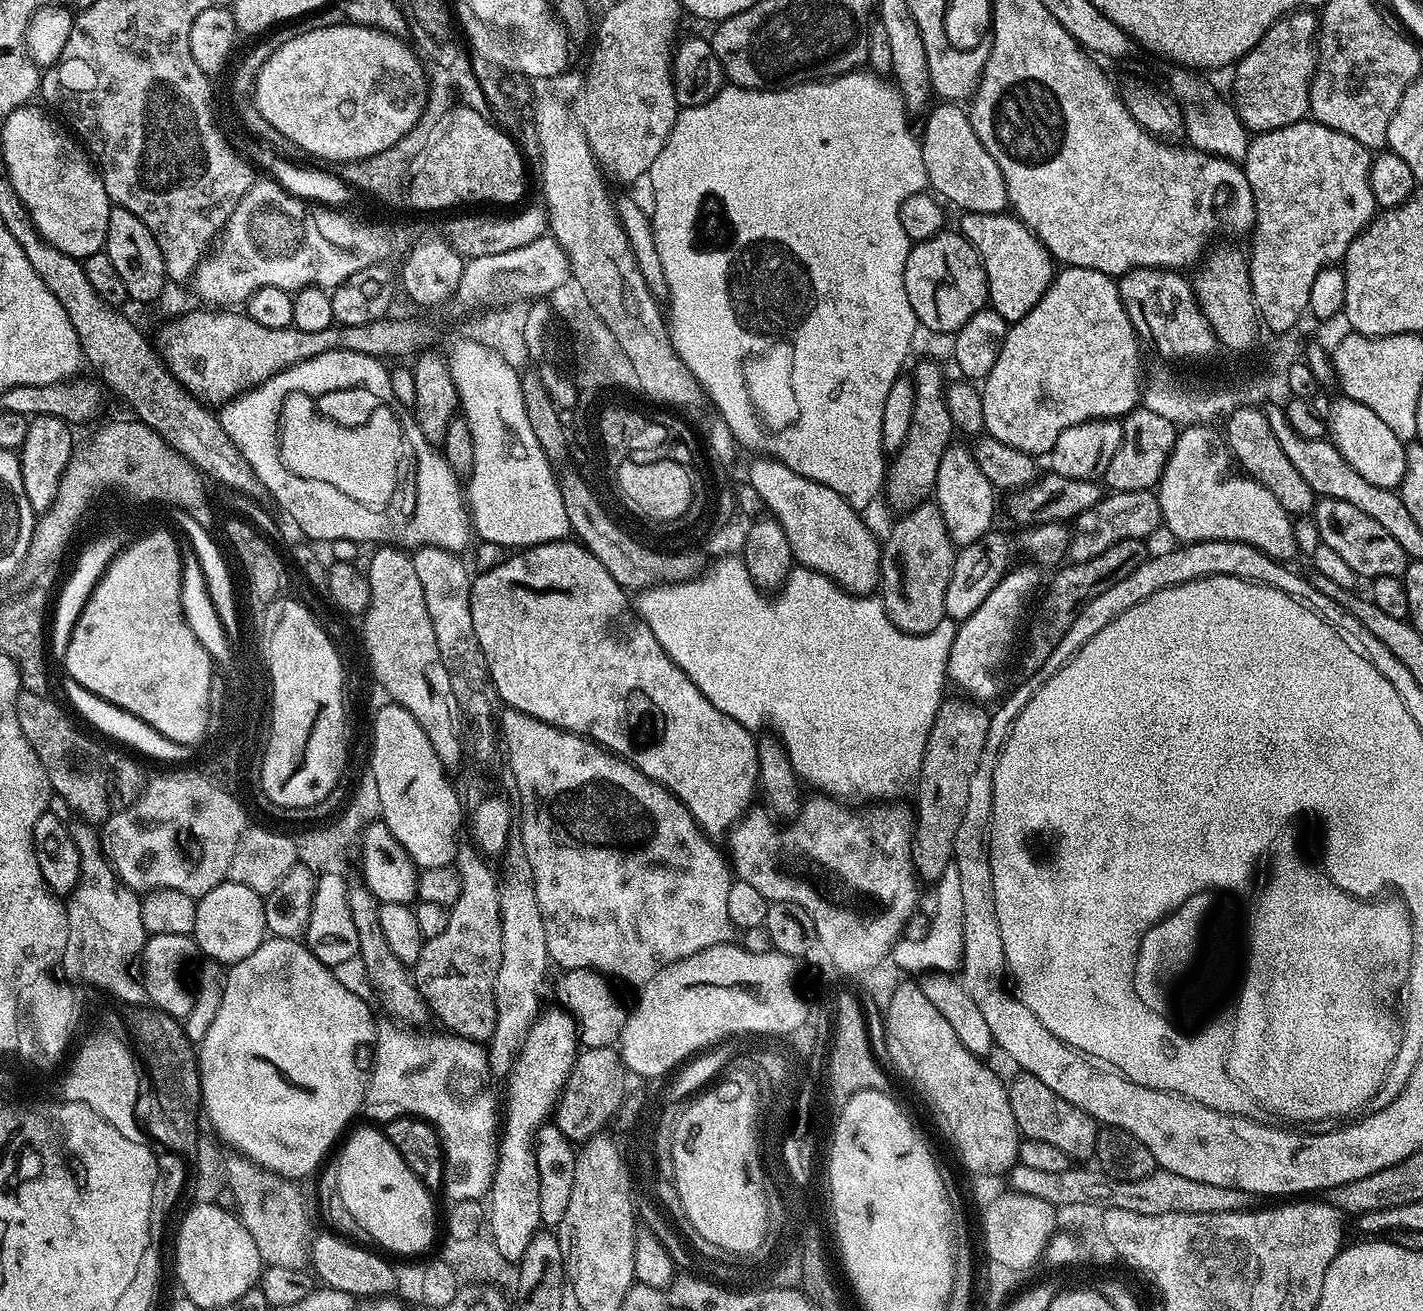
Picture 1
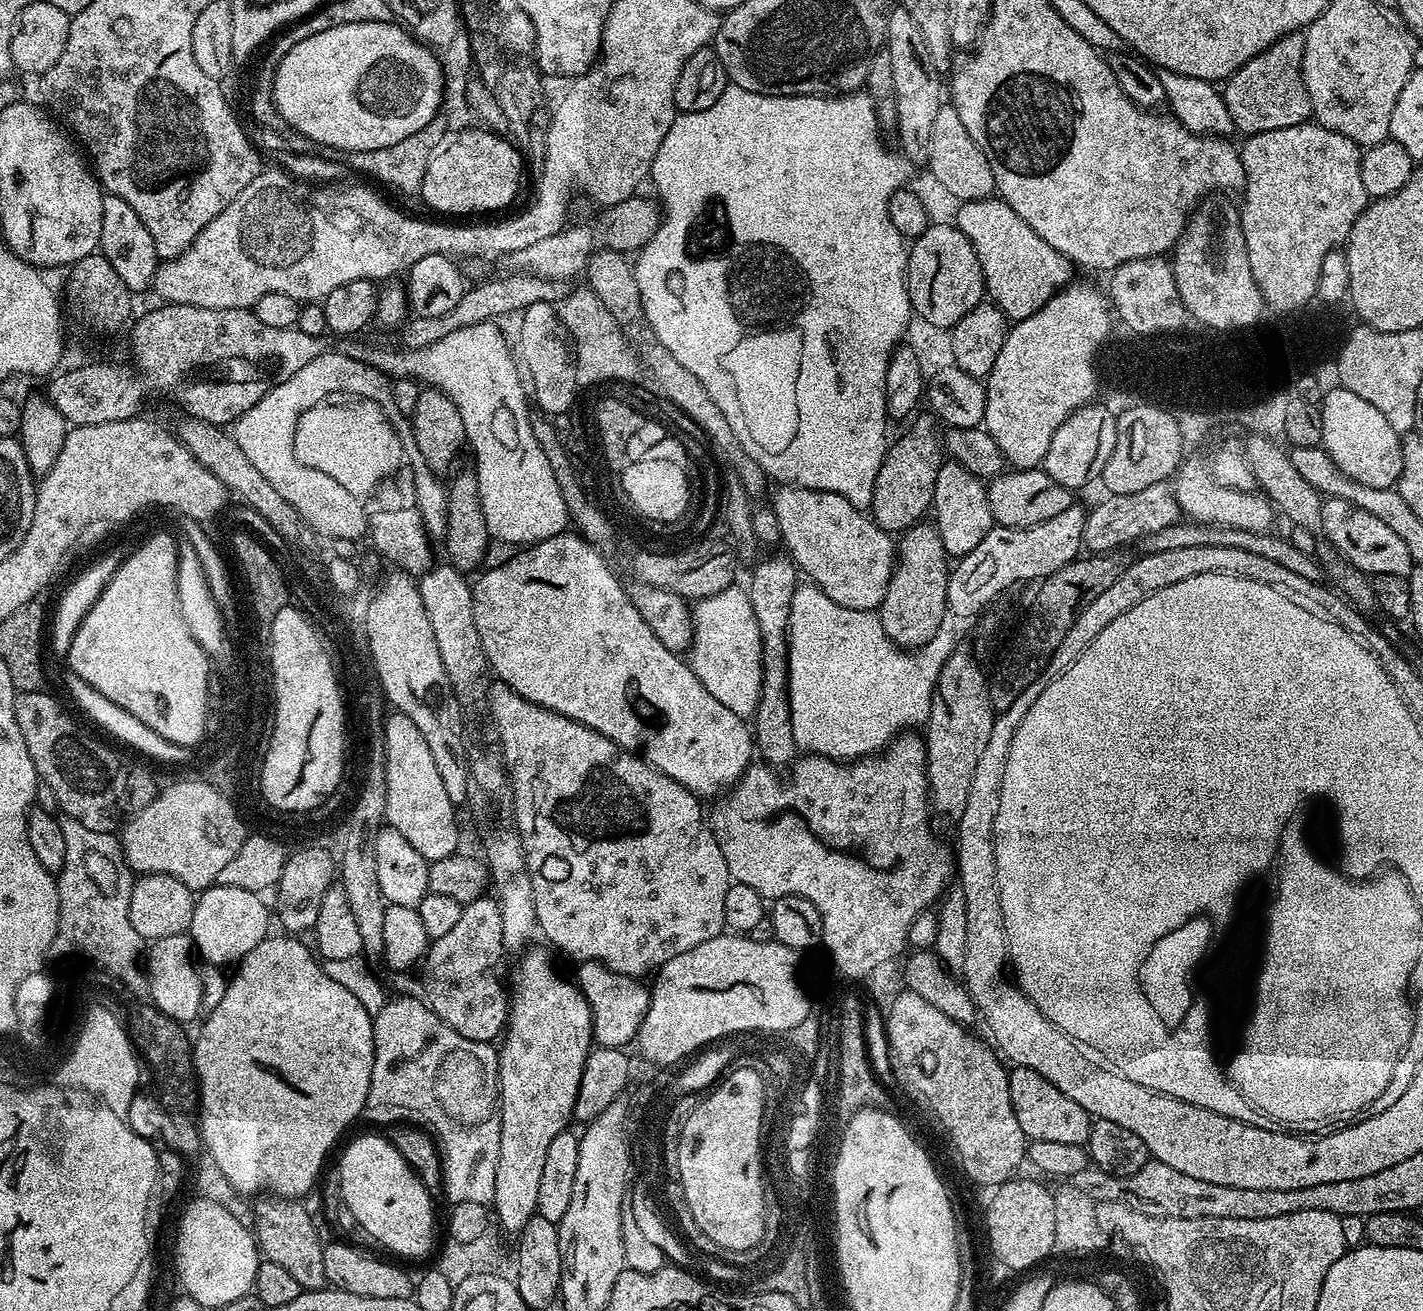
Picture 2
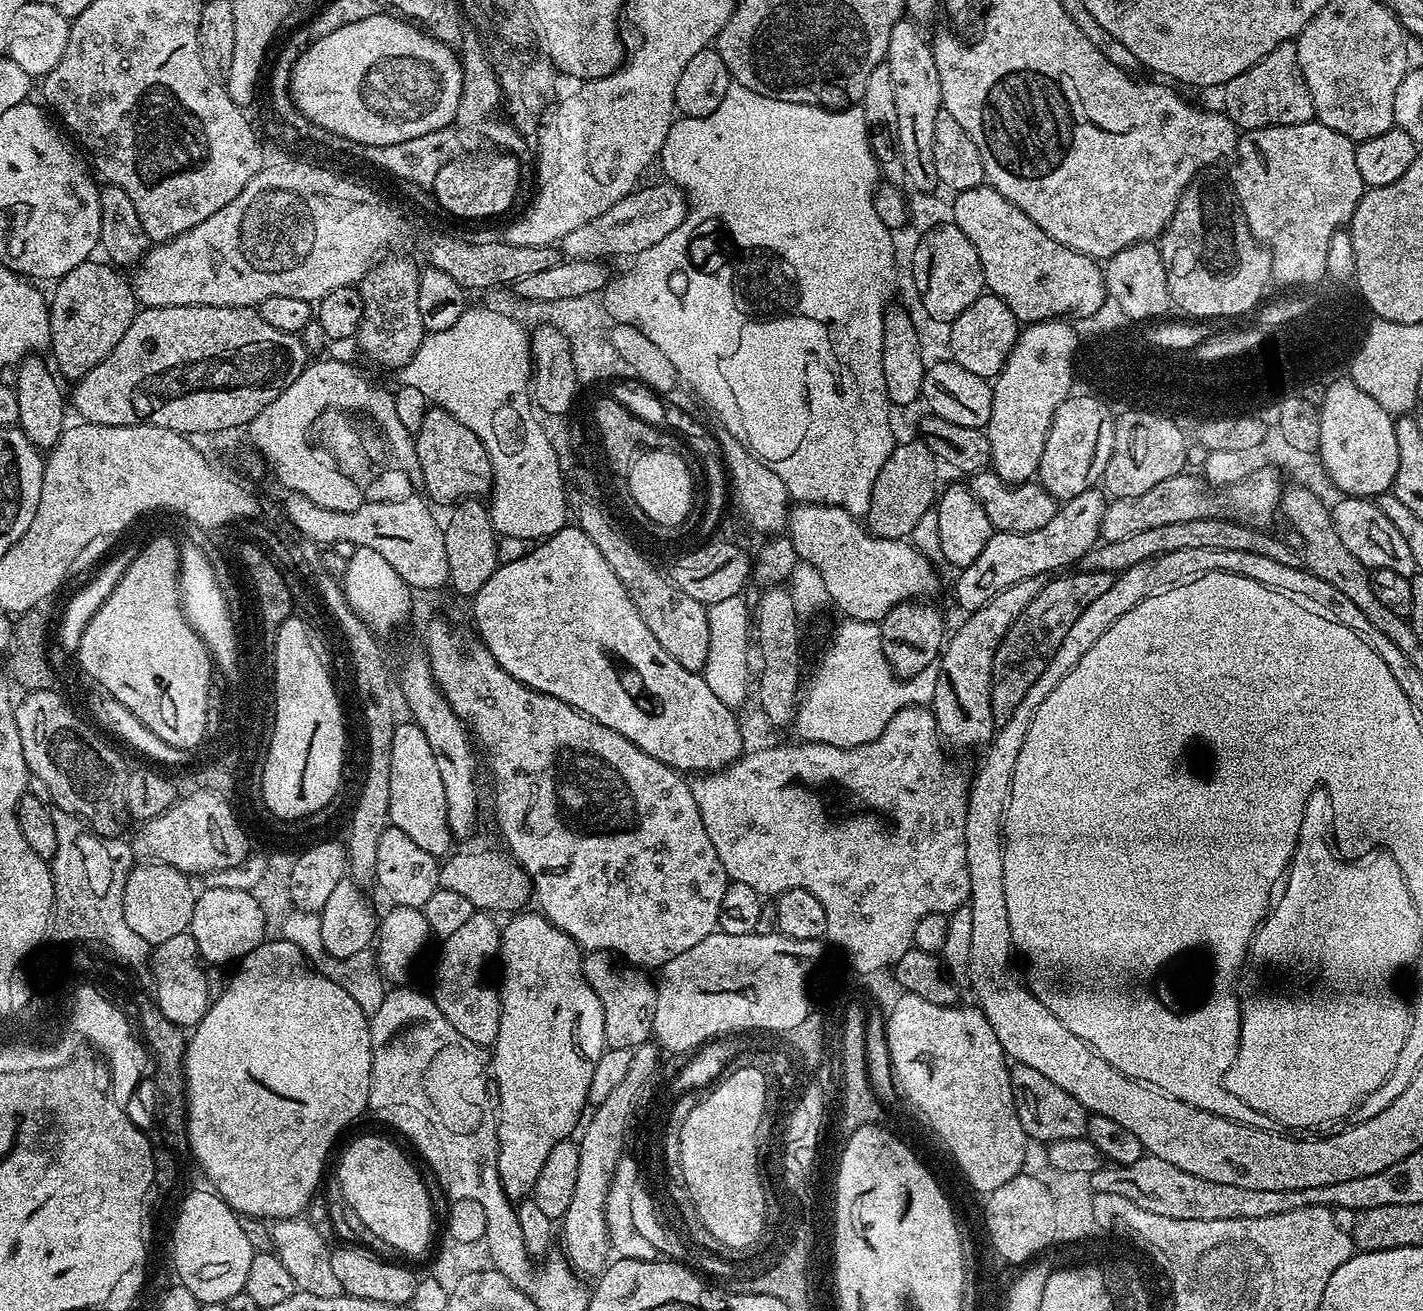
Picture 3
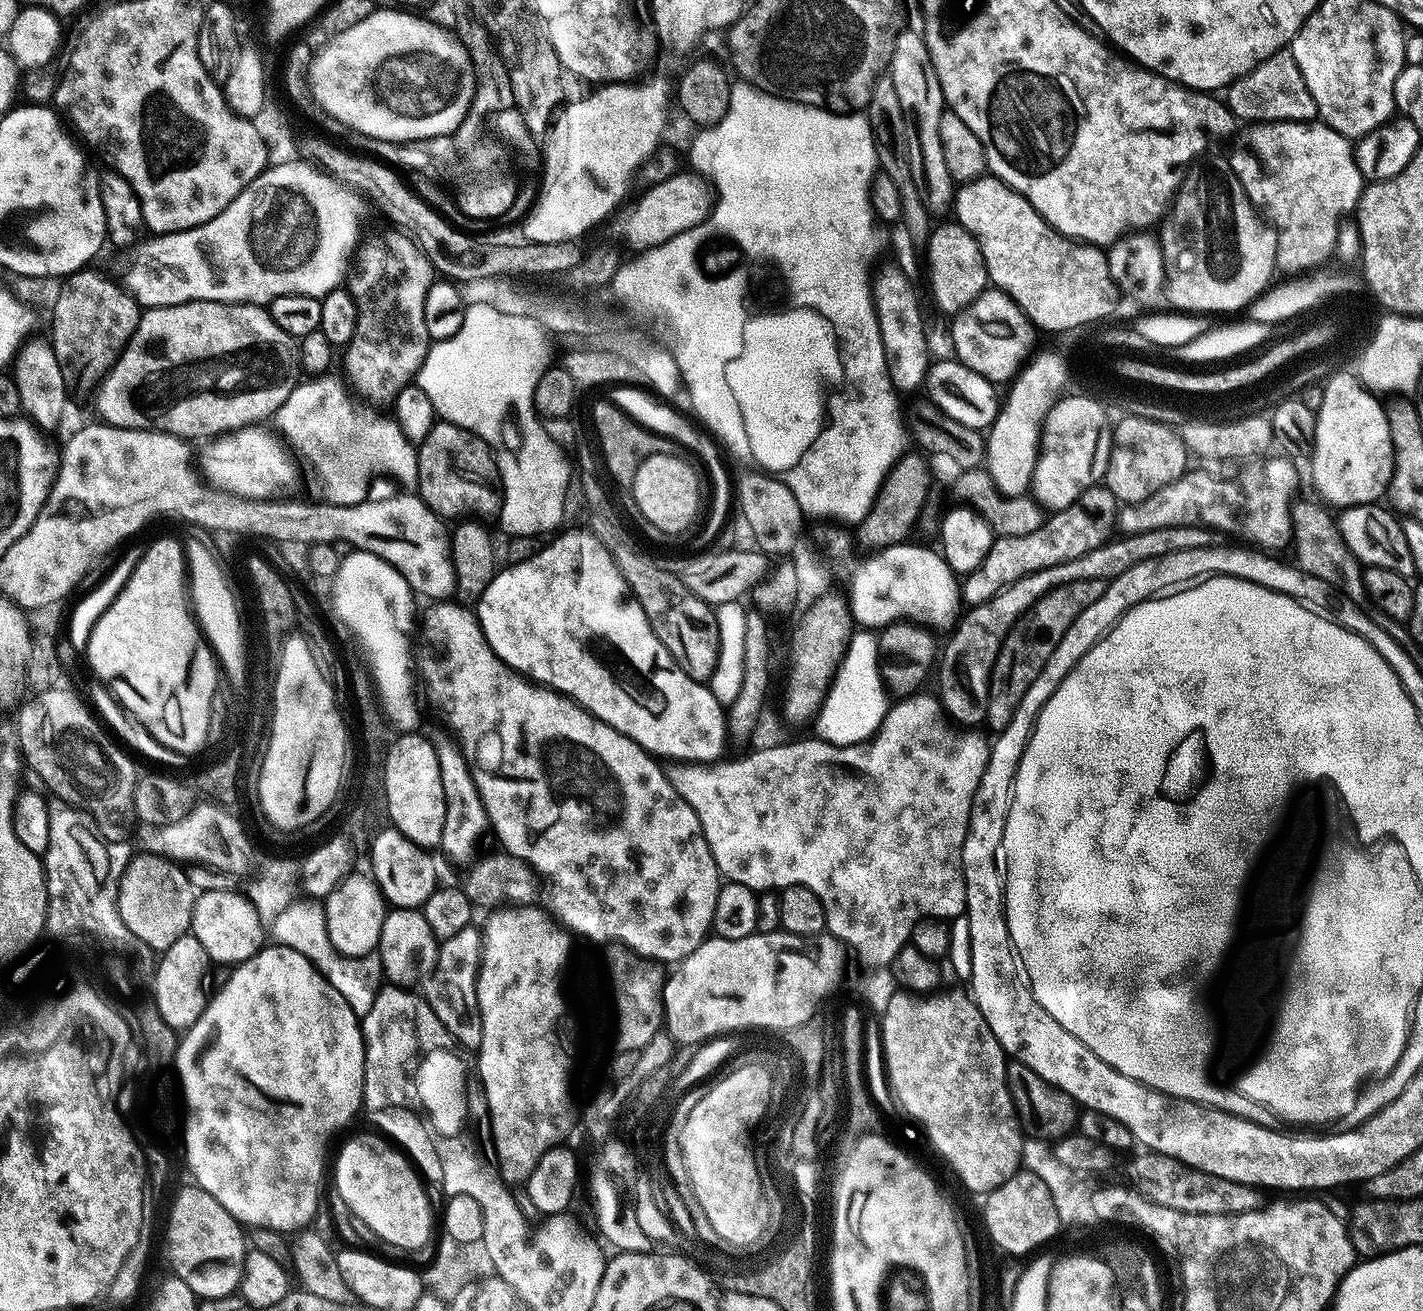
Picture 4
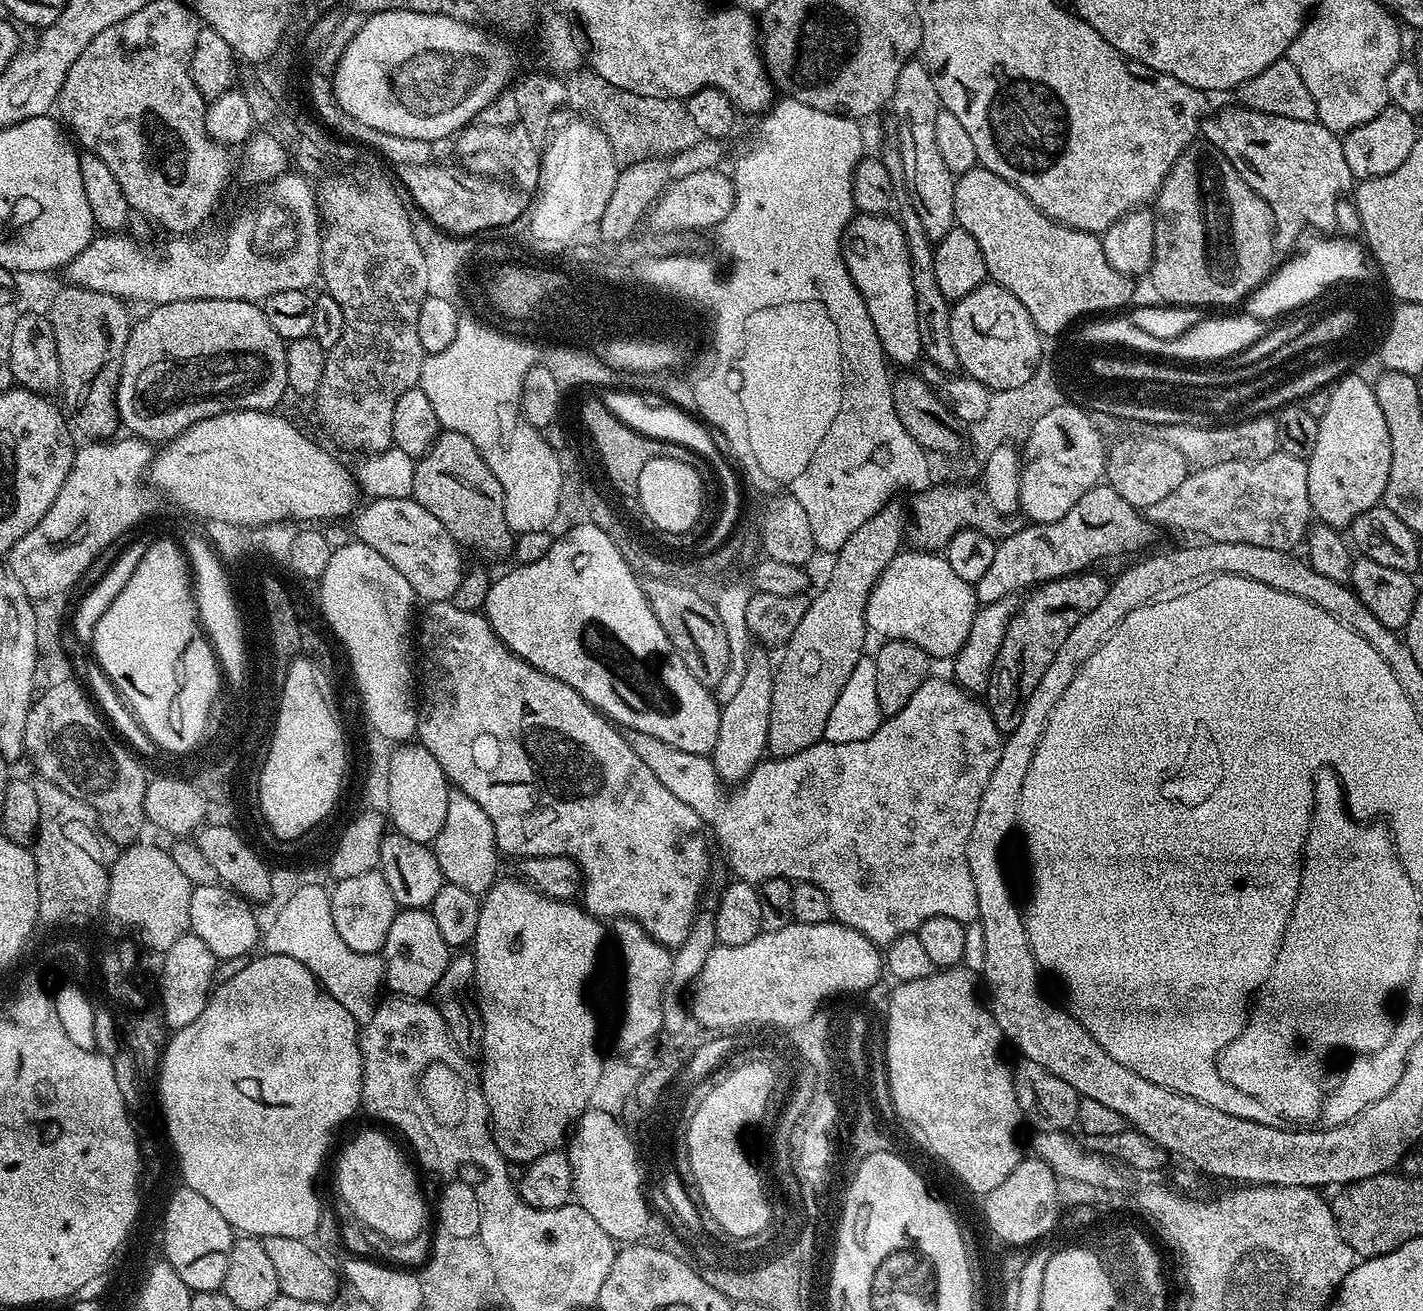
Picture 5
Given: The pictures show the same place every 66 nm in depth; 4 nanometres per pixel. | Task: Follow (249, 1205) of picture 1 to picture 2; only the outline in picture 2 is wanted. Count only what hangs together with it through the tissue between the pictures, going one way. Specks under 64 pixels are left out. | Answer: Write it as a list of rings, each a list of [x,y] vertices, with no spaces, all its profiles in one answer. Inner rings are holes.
[[[261,1197],[253,1205],[254,1235],[261,1255],[289,1271],[301,1289],[316,1291],[325,1287],[324,1244],[311,1225],[310,1216],[301,1201],[287,1197]]]

